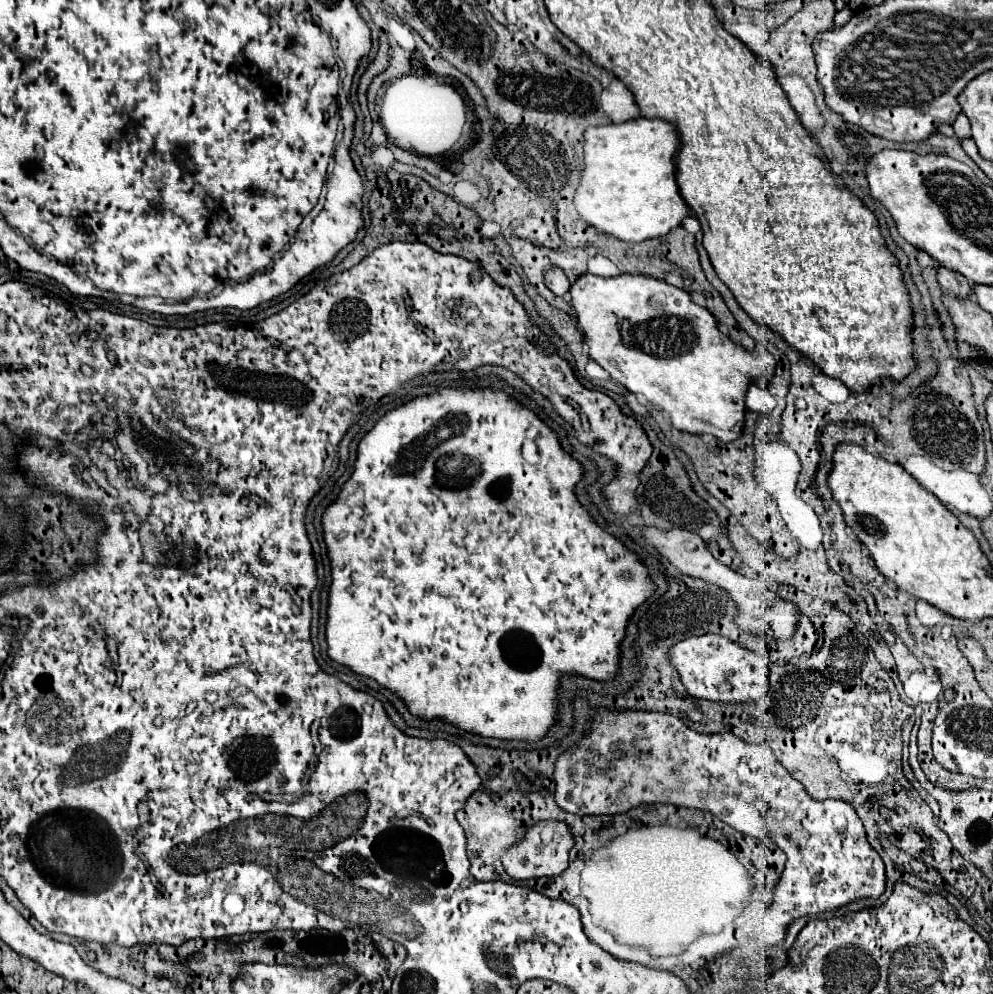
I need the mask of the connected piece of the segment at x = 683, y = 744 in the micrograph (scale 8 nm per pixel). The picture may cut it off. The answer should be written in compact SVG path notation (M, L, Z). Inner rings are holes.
M603 710L579 746L573 746L567 754L559 756L555 784L555 802L571 814L623 814L639 804L661 802L707 810L751 838L765 838L765 834L769 834L769 838L787 854L789 862L777 884L775 902L751 928L751 938L763 946L779 946L785 938L787 924L797 918L831 912L857 898L877 898L885 890L883 860L867 842L863 824L853 806L833 798L813 800L803 784L781 766L767 744L749 744L731 732L699 734L671 714Z

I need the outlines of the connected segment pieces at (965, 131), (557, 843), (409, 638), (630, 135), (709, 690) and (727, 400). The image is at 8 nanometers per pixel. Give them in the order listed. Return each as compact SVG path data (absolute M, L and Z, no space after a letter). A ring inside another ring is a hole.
M957 116L957 120L953 122L953 130L959 138L971 138L971 126L965 116Z
M541 820L530 828L515 846L509 846L501 856L505 872L513 880L529 880L541 876L557 876L569 866L569 850L573 848L575 840L571 828L559 820Z
M439 388L433 394L417 396L403 406L389 410L361 438L355 470L321 518L333 578L327 600L327 656L341 666L349 666L355 674L373 678L383 688L395 692L417 718L443 720L463 732L485 738L541 740L559 718L557 690L561 686L561 676L575 674L589 680L611 682L621 668L621 642L627 632L627 622L635 608L657 588L647 564L643 564L619 538L593 522L589 512L579 504L575 486L581 478L581 462L561 448L555 430L551 430L529 406L501 390ZM529 441L537 445L540 458L537 464L530 464L522 456L523 445Z
M635 118L623 124L595 126L585 132L585 170L575 194L575 208L585 222L625 242L643 242L665 236L689 216L689 206L679 194L675 180L675 154L681 142L677 128L661 118Z
M719 634L691 636L673 646L669 654L673 666L679 670L687 692L695 698L727 704L757 702L769 690L769 654L763 650L749 650L739 642L731 642Z
M583 274L571 284L569 294L577 312L577 324L589 344L589 356L595 358L615 382L633 394L643 394L653 406L665 410L677 430L713 434L721 442L731 442L741 436L745 426L745 394L753 382L761 382L761 378L763 382L771 380L775 368L767 366L765 356L759 358L751 354L719 332L713 314L695 304L689 292L641 274L619 274L613 278Z

